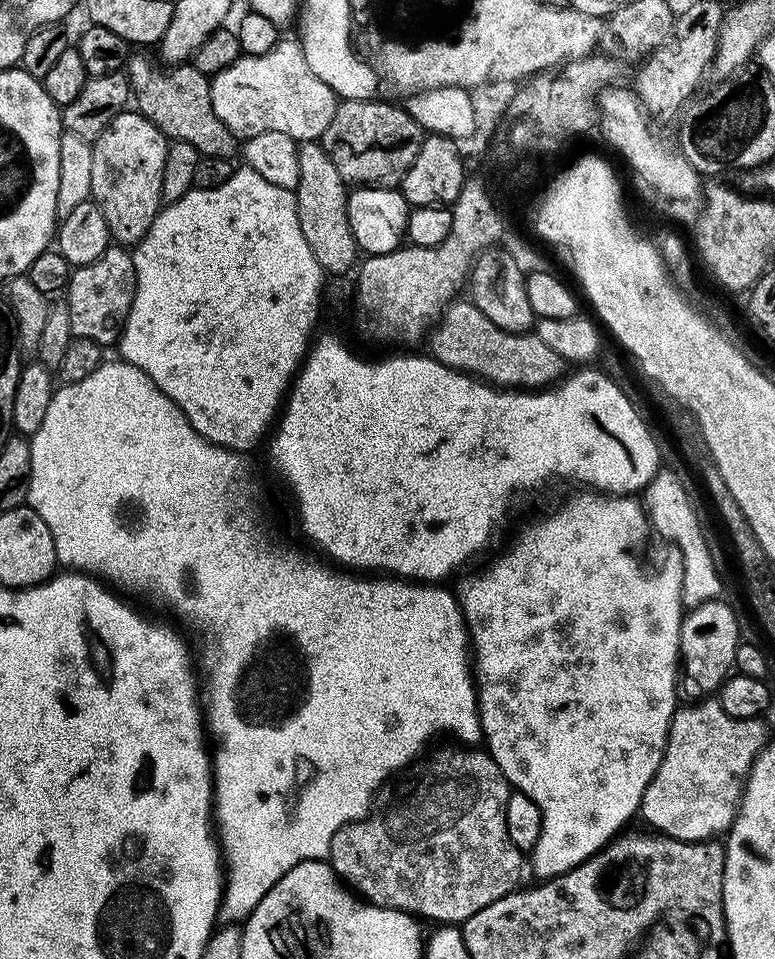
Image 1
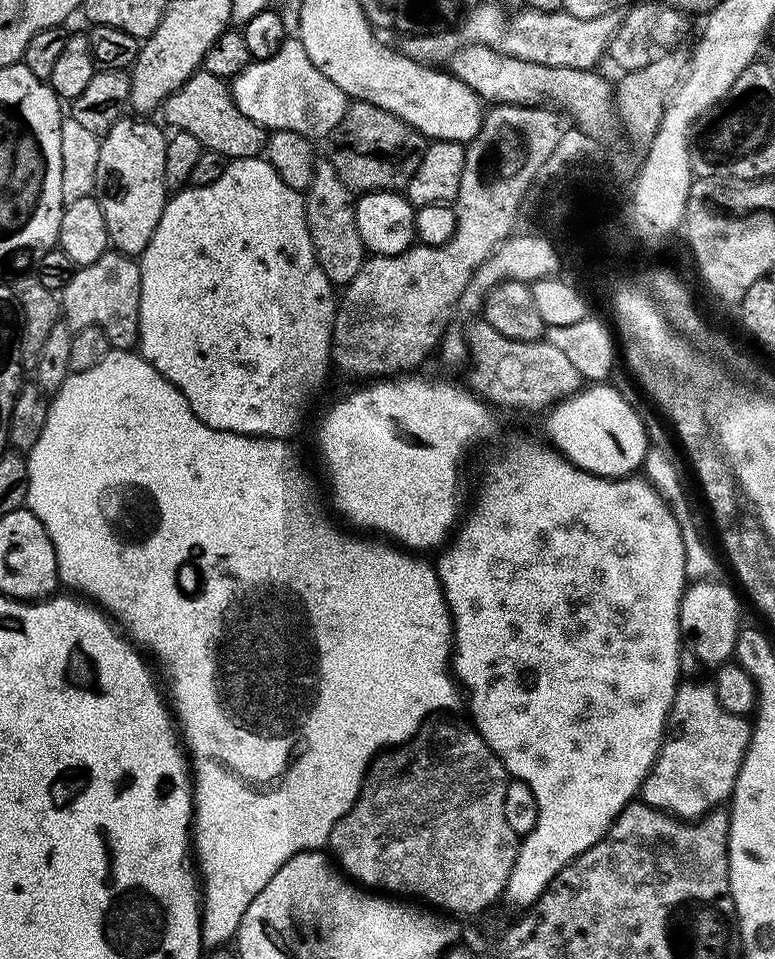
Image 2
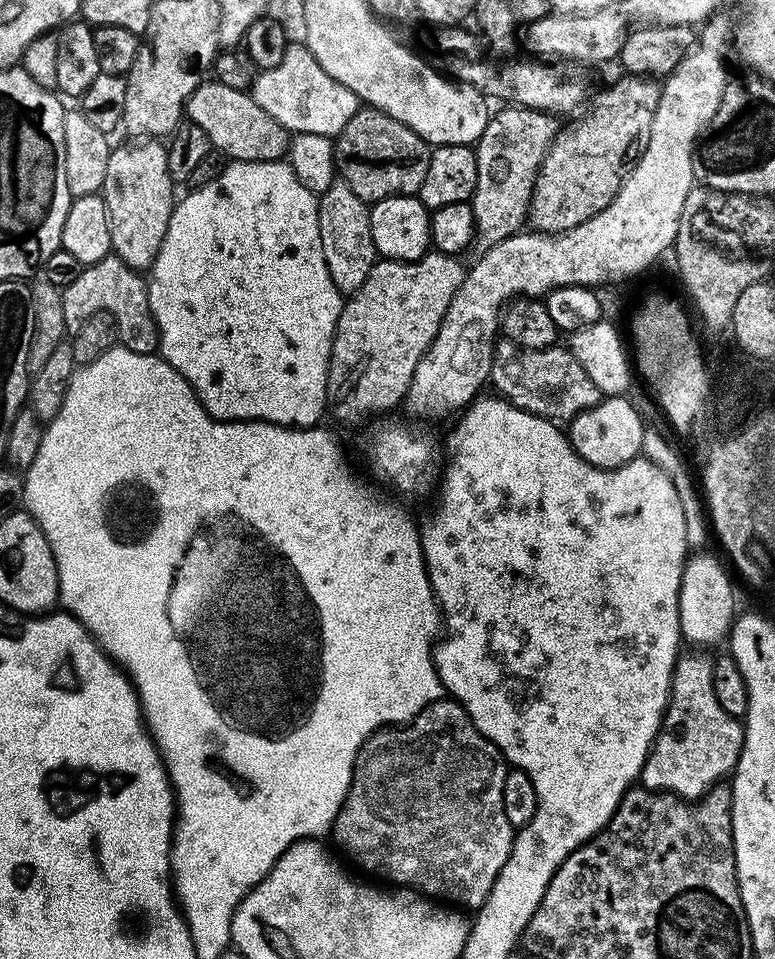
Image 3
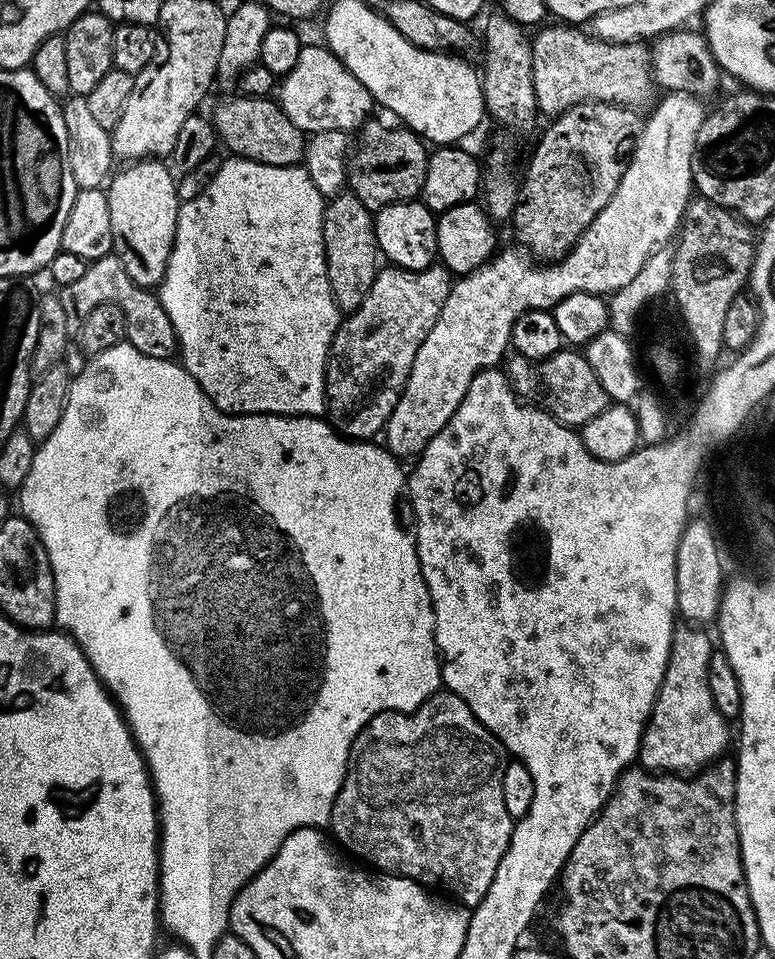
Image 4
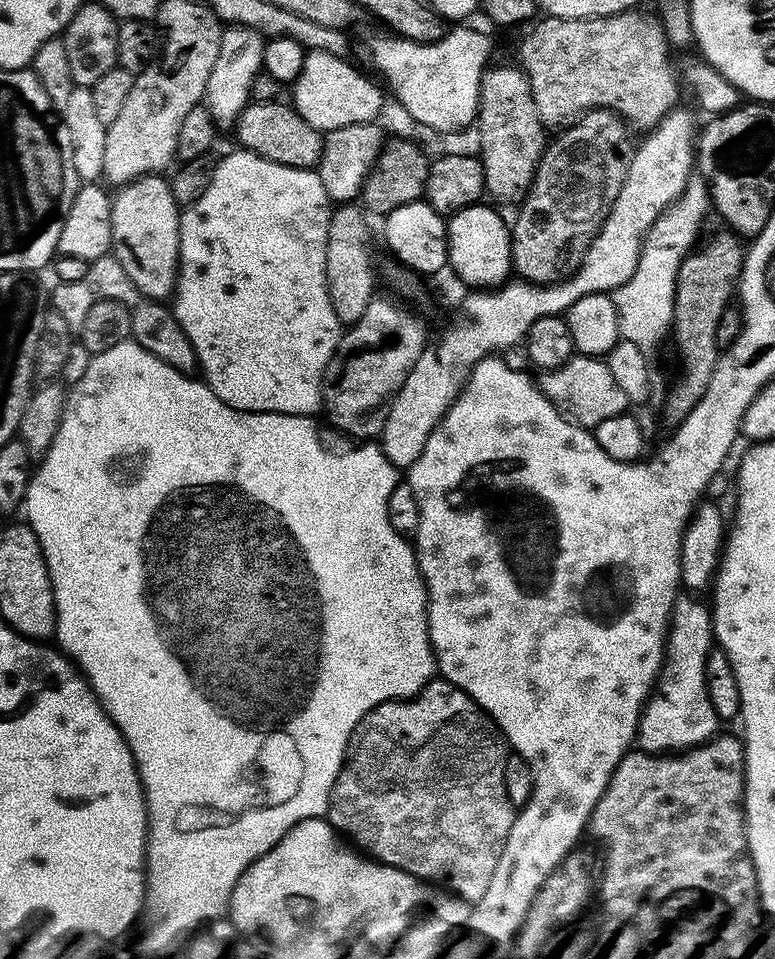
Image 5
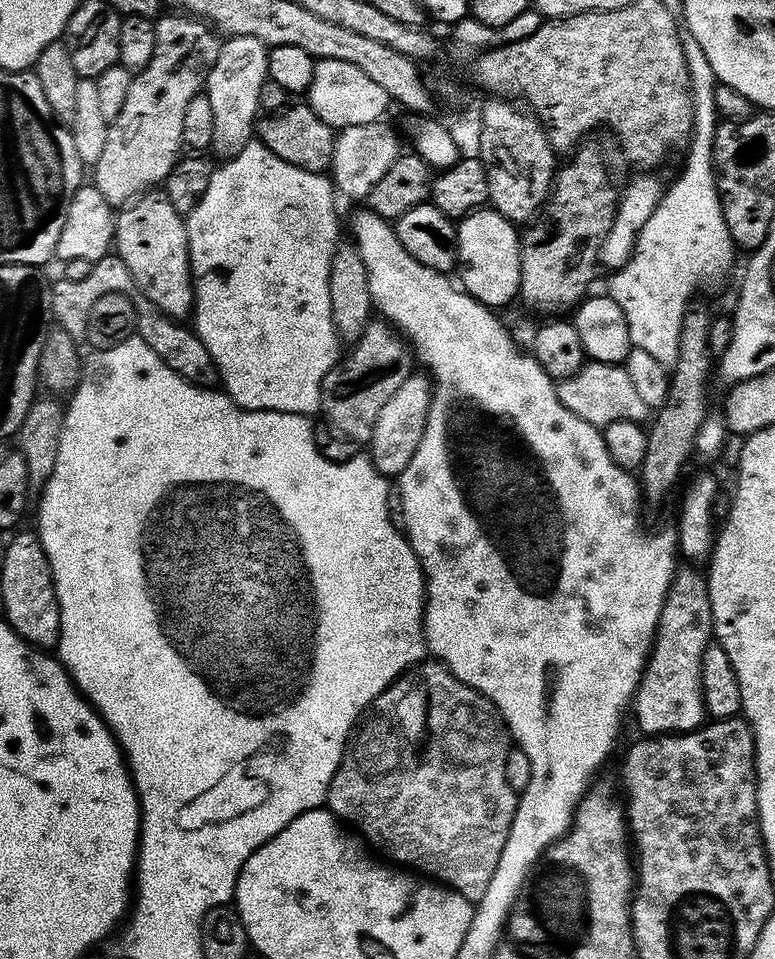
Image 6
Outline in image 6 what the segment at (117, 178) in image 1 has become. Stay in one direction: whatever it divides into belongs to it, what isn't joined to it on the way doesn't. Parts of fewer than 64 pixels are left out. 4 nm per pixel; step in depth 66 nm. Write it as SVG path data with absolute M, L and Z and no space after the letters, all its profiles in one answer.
M149 190L143 196L119 209L116 216L114 252L122 258L122 262L126 262L126 270L130 270L130 278L139 295L154 302L158 310L162 310L177 322L183 321L191 313L192 267L188 253L185 217L178 210L174 210L174 206L170 206L170 202L164 199L163 191Z

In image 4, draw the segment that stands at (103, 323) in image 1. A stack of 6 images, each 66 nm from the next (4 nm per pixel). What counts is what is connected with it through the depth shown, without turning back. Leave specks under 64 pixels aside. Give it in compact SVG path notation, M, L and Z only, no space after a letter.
M114 254L91 261L86 274L82 274L82 278L76 279L72 285L59 289L58 295L62 310L66 310L69 325L83 324L90 310L94 310L94 306L116 304L123 310L126 318L124 331L127 343L142 350L142 354L150 358L172 360L177 355L174 328L170 326L170 318L166 318L166 312L162 310L159 295L147 288L139 288L134 278L126 274L126 266L122 266L122 262Z

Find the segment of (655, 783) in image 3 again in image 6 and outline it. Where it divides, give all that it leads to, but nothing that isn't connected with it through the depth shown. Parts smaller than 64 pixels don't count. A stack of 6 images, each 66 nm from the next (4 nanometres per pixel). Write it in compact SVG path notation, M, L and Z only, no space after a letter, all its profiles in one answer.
M684 566L672 577L668 596L664 599L662 614L656 627L656 641L644 671L640 673L640 684L630 705L636 711L636 724L644 736L667 736L673 732L692 732L705 723L704 695L702 694L702 654L708 649L714 636L712 627L712 607L708 593L708 581L703 571L695 572L695 567Z

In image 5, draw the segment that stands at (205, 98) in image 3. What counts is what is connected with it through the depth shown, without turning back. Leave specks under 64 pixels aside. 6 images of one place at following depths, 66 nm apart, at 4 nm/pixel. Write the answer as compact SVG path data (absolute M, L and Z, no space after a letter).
M255 102L249 103L244 113L238 117L234 125L234 133L240 139L239 147L255 154L256 156L265 156L274 163L281 163L282 166L296 167L305 169L315 169L320 163L320 155L324 149L324 136L314 126L310 126L310 122L306 122L306 118L302 118L302 114L296 112L295 107L288 102Z

